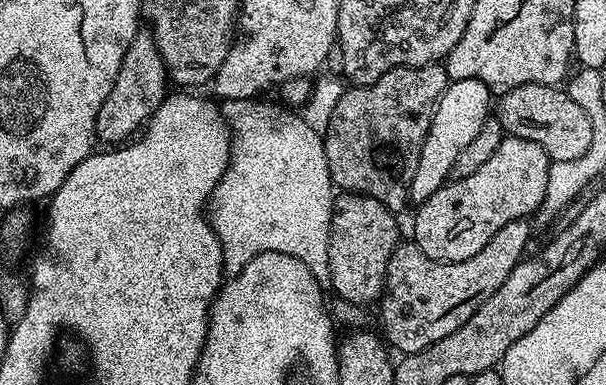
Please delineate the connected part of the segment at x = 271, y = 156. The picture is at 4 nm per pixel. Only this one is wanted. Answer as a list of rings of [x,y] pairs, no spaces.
[[[223,100],[220,105],[230,127],[230,162],[210,196],[208,220],[220,239],[223,270],[230,275],[239,273],[256,255],[276,251],[300,259],[319,283],[329,282],[328,247],[336,186],[328,171],[323,134],[298,114],[301,112],[262,100]]]

